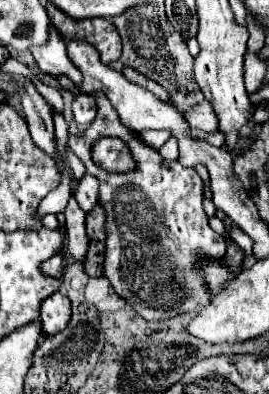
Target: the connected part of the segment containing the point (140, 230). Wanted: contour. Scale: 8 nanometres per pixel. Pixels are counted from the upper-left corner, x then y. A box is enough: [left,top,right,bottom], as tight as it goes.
[85,92,227,320]

